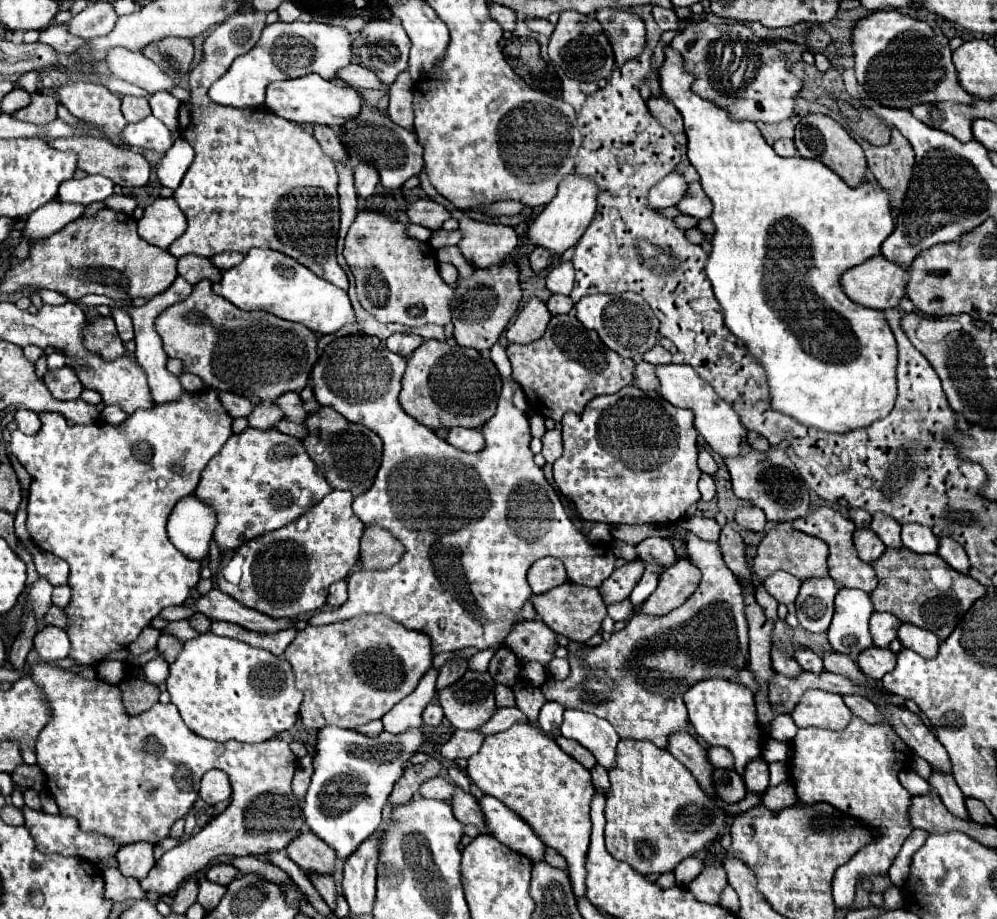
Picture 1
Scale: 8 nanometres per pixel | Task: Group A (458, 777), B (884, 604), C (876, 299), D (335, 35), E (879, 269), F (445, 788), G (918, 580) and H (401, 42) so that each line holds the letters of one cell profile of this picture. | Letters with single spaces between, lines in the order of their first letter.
A
B G
C E
D
F
H

